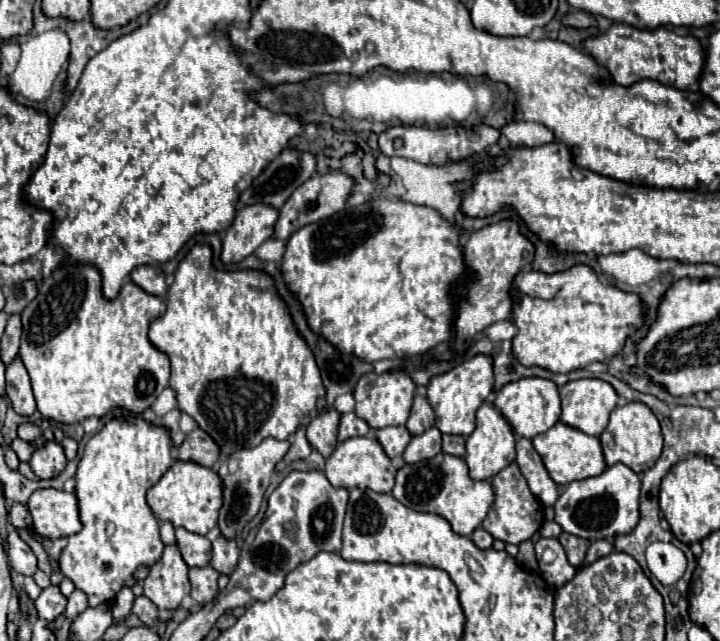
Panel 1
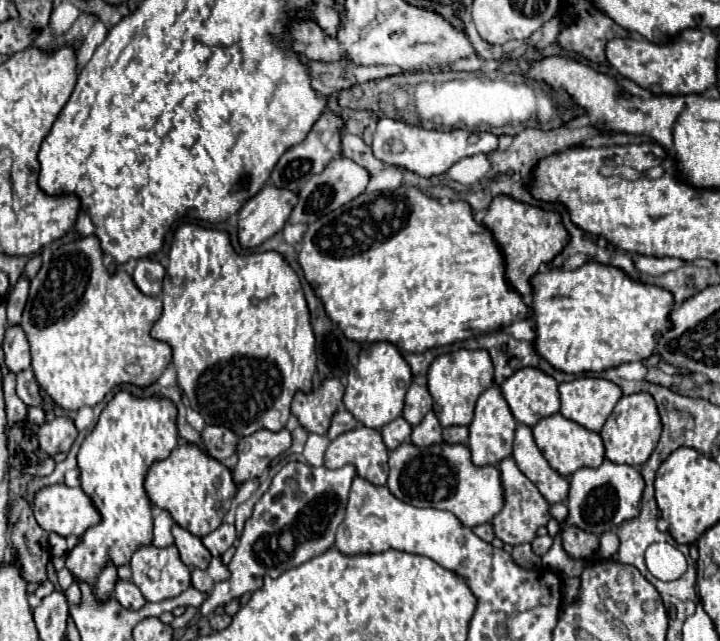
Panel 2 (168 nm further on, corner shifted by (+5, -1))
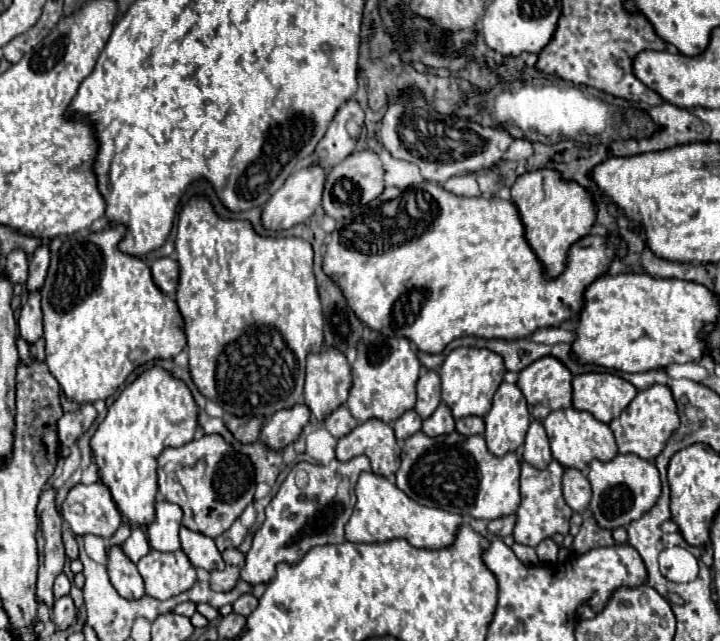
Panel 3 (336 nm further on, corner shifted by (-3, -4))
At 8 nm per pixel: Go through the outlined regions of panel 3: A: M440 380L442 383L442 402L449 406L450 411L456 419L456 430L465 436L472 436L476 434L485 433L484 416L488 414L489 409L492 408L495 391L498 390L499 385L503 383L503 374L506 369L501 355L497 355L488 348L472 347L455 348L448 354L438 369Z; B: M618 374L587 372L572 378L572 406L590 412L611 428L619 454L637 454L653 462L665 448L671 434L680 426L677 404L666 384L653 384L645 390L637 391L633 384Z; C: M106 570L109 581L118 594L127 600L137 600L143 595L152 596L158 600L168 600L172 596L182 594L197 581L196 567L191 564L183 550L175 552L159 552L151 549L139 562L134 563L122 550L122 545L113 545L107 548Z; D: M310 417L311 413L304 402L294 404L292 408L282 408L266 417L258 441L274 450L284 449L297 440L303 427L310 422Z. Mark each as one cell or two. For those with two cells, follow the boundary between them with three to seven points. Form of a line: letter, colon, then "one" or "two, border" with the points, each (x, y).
A: two, border (483, 417), (465, 415), (456, 419)
B: two, border (638, 391), (623, 409), (608, 425)
C: two, border (136, 563), (138, 573), (143, 581), (145, 594)
D: one

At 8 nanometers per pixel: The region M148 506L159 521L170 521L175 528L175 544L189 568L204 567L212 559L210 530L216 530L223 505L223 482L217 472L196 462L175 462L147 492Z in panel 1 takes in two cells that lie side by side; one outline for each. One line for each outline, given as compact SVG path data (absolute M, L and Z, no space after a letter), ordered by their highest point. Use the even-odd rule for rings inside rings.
M175 458L162 478L149 488L147 502L159 521L170 521L174 528L184 527L189 532L210 536L210 530L217 528L223 505L223 482L212 468Z
M184 527L175 528L175 544L189 568L204 567L212 559L212 538L189 532Z

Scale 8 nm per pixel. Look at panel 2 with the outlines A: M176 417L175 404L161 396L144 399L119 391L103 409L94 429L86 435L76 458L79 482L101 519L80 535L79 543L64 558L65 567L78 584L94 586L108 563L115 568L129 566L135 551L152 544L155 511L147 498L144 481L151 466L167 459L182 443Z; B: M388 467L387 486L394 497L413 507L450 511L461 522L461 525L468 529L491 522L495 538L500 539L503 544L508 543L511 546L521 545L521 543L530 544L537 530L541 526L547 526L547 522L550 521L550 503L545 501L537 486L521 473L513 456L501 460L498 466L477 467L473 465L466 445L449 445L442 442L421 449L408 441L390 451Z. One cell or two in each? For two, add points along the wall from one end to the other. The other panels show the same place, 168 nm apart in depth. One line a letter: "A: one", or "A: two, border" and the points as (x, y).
A: one
B: two, border (498, 466), (503, 503), (500, 511), (489, 521)

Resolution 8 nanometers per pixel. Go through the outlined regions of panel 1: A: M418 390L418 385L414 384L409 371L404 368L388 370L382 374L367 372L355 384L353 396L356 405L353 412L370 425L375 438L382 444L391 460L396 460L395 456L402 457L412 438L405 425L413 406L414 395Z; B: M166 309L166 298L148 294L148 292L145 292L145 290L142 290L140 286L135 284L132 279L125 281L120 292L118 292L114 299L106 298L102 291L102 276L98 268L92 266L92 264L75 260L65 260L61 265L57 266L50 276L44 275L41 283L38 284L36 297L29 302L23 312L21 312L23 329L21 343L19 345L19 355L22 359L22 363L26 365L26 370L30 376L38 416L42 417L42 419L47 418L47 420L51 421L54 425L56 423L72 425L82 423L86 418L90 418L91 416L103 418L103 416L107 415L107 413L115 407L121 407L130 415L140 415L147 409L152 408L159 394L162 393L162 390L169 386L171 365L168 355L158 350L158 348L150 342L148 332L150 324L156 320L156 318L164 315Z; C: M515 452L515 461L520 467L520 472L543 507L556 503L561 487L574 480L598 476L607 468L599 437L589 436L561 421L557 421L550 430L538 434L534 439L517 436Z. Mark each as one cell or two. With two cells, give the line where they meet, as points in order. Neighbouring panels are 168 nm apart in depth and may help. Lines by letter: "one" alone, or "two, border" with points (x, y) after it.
A: two, border (404, 425), (388, 425), (379, 427), (374, 431)
B: one
C: two, border (532, 439), (531, 444), (539, 454), (549, 476), (560, 487)

